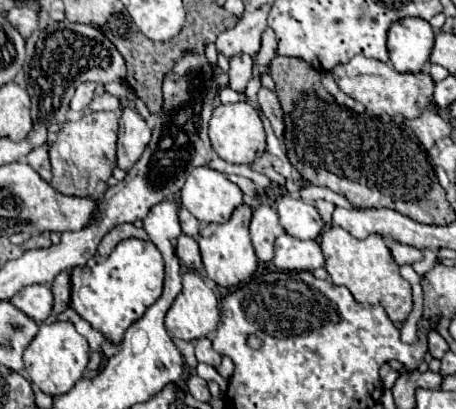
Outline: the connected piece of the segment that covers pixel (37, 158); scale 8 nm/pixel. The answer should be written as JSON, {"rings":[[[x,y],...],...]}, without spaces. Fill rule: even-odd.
{"rings":[[[48,143],[42,145],[42,147],[38,147],[38,149],[34,149],[32,153],[28,153],[28,155],[26,155],[26,161],[28,161],[28,165],[30,165],[34,171],[38,171],[38,175],[40,175],[44,181],[50,183],[52,173],[50,173],[50,159],[48,159]]]}

